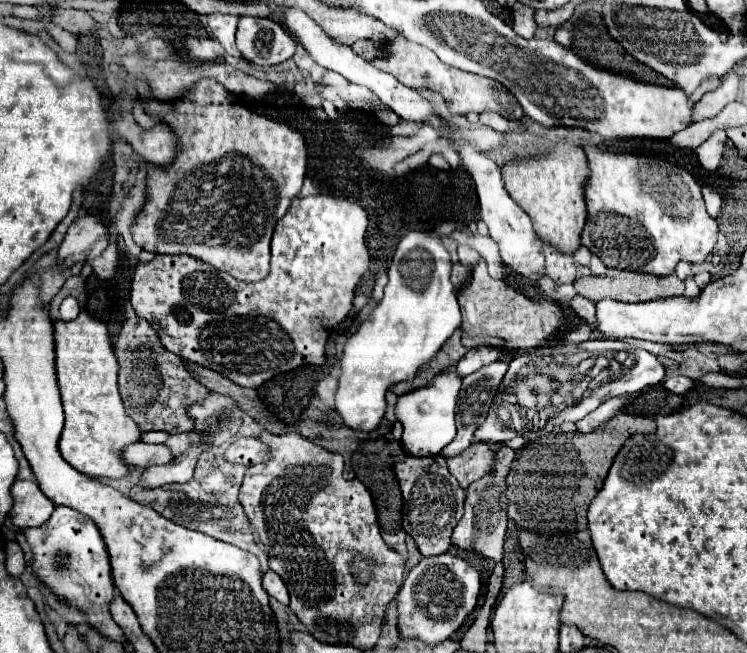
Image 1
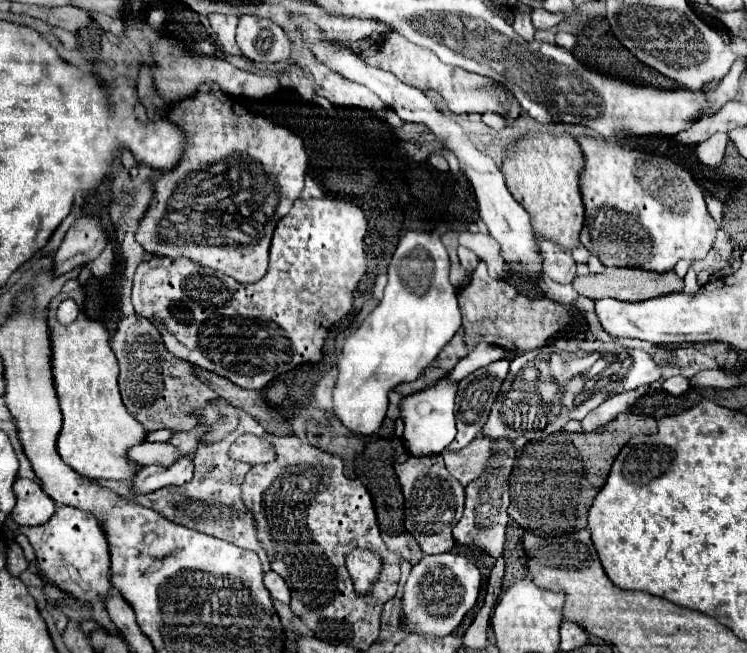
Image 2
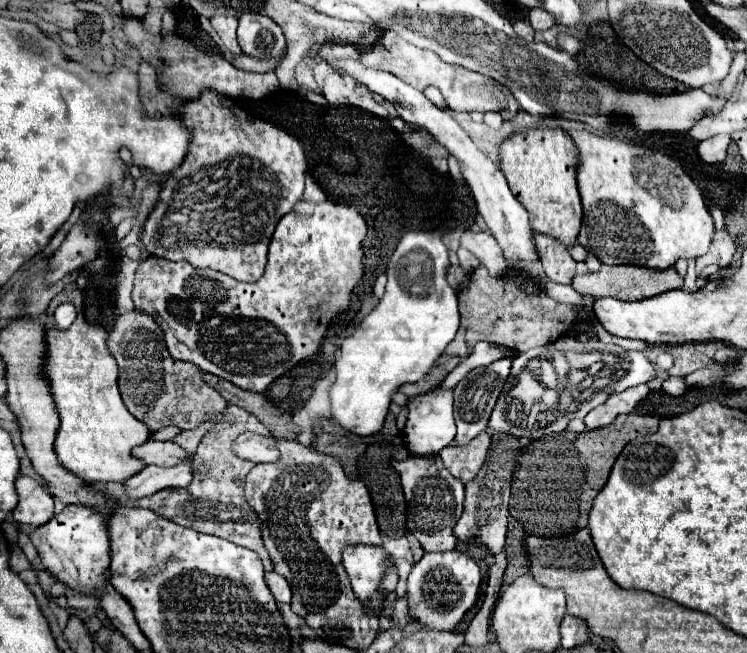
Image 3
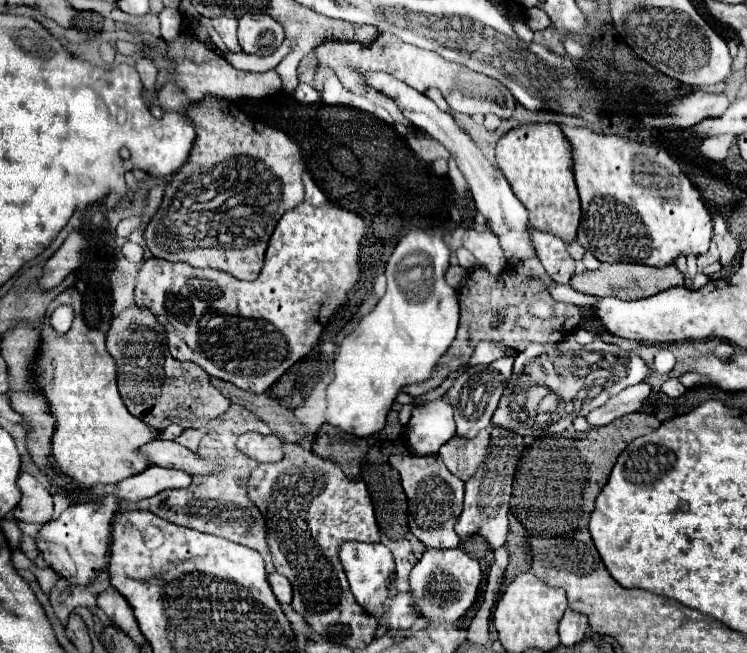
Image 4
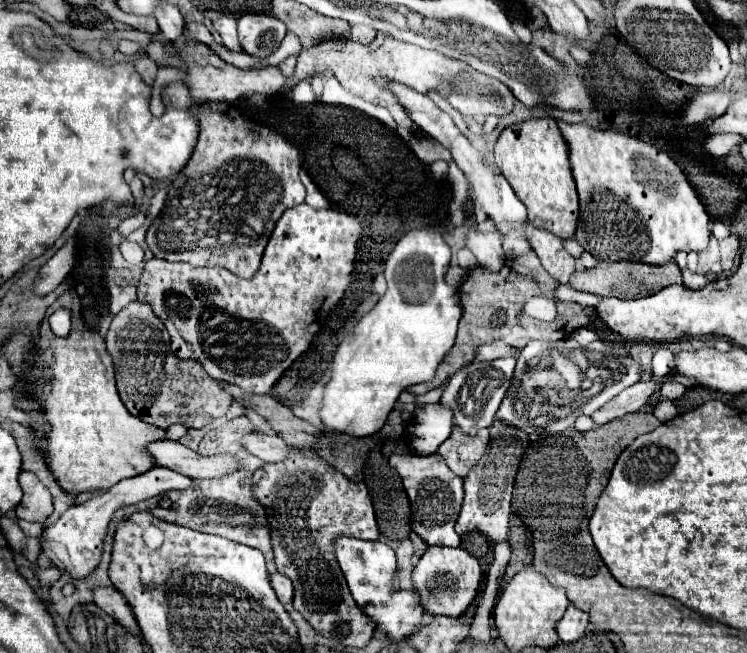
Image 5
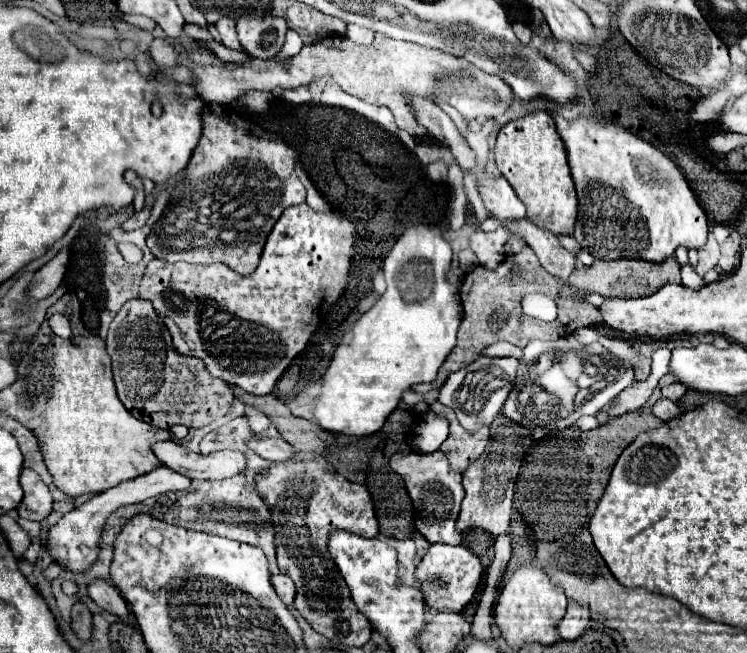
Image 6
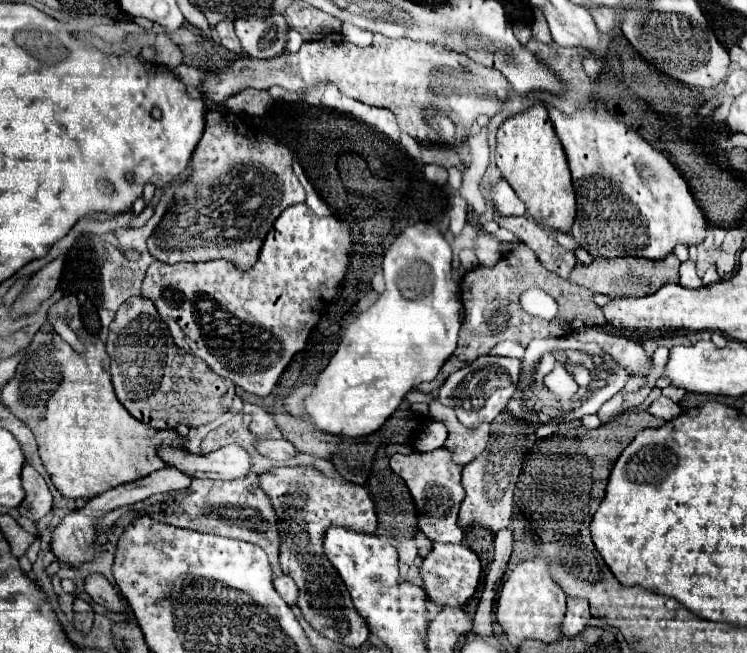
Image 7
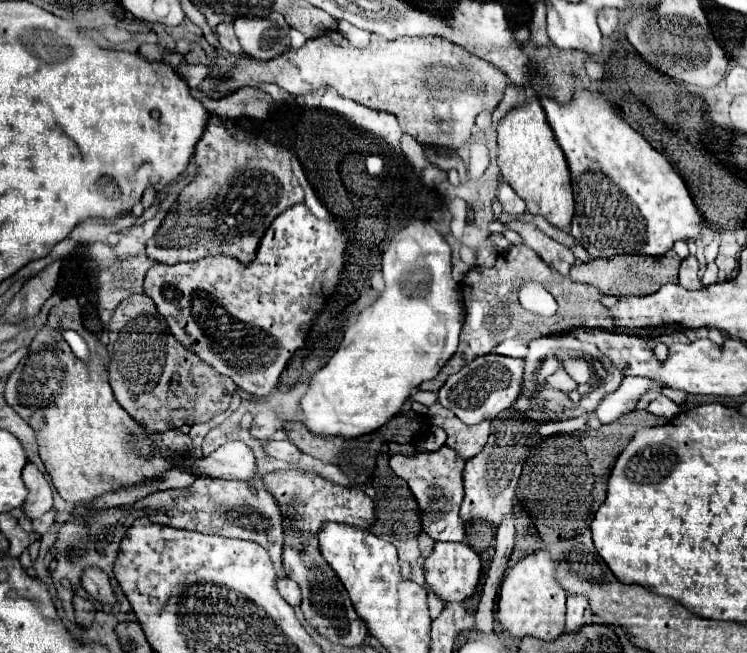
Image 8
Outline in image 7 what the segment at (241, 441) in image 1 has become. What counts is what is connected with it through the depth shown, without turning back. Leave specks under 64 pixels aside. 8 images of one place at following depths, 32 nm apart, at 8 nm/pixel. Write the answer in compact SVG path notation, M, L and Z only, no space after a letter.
M258 440L258 442L254 444L254 448L256 448L262 456L266 456L266 458L270 458L270 460L278 460L278 462L292 460L292 458L298 454L296 448L294 448L288 440Z

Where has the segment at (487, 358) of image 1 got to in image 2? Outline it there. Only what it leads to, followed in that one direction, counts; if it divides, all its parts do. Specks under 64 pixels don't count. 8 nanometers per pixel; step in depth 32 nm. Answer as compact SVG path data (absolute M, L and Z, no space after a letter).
M478 344L472 352L468 352L466 358L462 358L456 368L452 370L452 380L462 380L464 376L468 376L470 372L482 368L482 366L488 366L500 358L506 358L506 350L498 348L498 346L490 346L490 344Z

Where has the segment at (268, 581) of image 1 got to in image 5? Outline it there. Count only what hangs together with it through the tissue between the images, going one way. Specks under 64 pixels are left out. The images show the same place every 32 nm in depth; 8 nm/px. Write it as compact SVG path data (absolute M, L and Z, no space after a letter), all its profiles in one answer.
M278 572L270 574L270 584L272 584L272 588L274 588L274 592L276 592L276 596L278 596L278 600L282 604L290 604L292 602L294 588L292 588L292 582L290 582L288 576L278 574Z

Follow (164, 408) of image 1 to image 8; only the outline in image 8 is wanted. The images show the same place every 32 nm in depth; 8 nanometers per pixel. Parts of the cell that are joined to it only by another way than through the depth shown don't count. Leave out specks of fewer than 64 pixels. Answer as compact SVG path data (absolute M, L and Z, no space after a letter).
M134 294L126 298L114 312L110 320L110 384L120 406L138 422L144 424L148 432L166 432L172 428L180 428L182 424L200 424L212 420L216 414L226 412L230 406L230 398L236 392L236 384L218 372L212 372L210 364L200 360L196 354L186 350L182 344L176 344L166 320L158 314L152 298L144 294Z

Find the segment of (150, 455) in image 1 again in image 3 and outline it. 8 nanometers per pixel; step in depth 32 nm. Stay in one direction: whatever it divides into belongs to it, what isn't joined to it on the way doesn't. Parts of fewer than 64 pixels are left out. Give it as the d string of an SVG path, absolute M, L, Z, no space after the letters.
M148 440L146 444L140 444L140 446L136 446L134 450L132 450L132 454L136 454L136 458L140 458L140 460L144 460L144 464L156 464L156 466L176 466L176 464L180 464L180 462L190 462L192 464L192 468L194 468L194 462L192 462L192 456L190 454L186 454L178 444L174 444L174 442L152 442L152 440Z

